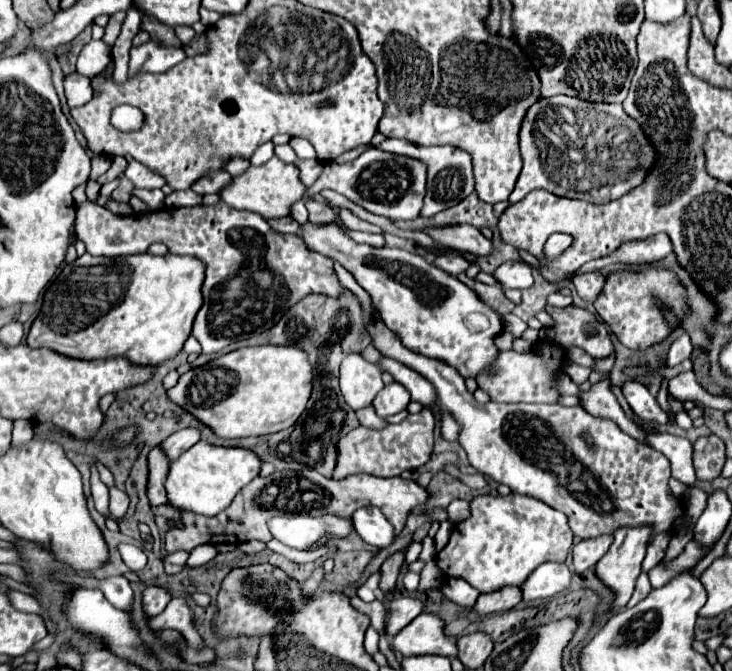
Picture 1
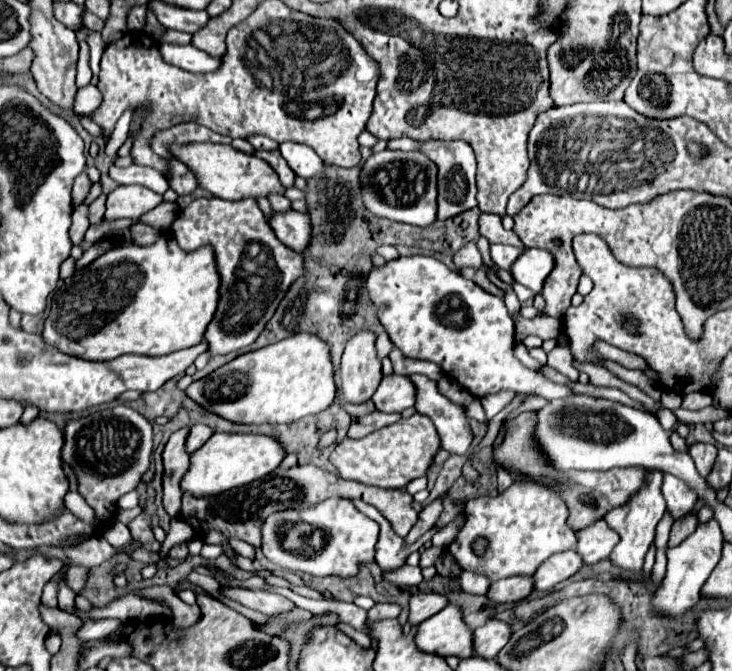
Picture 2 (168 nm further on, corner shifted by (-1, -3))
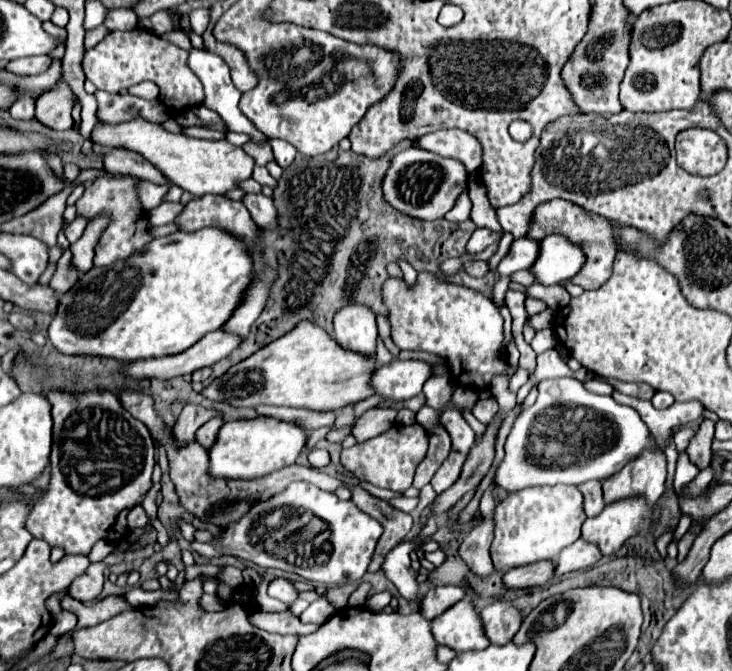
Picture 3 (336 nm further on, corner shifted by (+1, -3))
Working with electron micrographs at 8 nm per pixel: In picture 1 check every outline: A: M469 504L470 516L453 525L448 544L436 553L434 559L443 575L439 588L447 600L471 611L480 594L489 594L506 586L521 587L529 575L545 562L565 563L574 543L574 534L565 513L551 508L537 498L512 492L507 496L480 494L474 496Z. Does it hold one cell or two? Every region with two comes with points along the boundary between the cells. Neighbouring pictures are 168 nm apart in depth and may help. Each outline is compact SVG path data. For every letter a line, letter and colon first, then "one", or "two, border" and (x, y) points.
A: two, border (443, 577), (459, 577), (480, 593)

